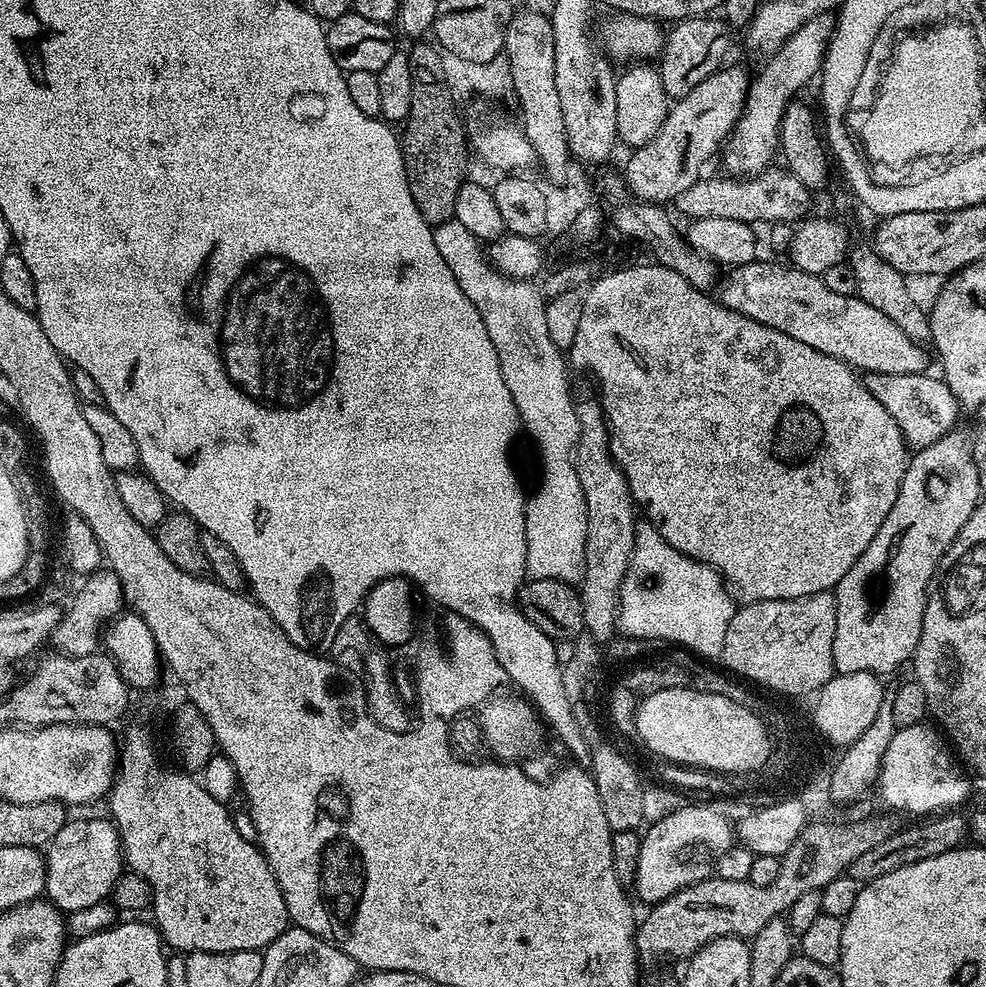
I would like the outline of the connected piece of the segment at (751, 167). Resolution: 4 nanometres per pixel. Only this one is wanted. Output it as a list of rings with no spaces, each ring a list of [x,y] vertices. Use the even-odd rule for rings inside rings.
[[[831,11],[818,14],[807,20],[794,34],[790,34],[788,41],[763,61],[764,69],[757,76],[755,74],[751,81],[744,112],[723,149],[725,173],[736,178],[747,178],[765,171],[773,163],[772,155],[775,157],[778,152],[780,123],[786,106],[801,95],[800,91],[812,79],[813,83],[821,75],[834,29],[836,22]]]

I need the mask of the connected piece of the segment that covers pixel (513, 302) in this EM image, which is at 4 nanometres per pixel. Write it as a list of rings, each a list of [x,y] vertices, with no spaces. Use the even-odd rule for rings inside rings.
[[[455,218],[447,220],[445,224],[435,225],[432,237],[438,246],[438,254],[442,254],[442,258],[446,258],[446,266],[450,266],[450,274],[454,274],[458,286],[462,286],[462,294],[466,294],[466,298],[474,302],[478,314],[482,314],[482,322],[486,322],[486,334],[490,334],[490,342],[494,342],[494,350],[498,350],[502,382],[506,382],[506,390],[510,390],[510,398],[514,398],[514,406],[520,415],[523,431],[528,431],[529,438],[536,443],[536,452],[540,455],[541,466],[544,467],[540,472],[540,485],[530,492],[526,500],[525,575],[530,580],[558,579],[566,584],[575,585],[583,579],[588,529],[586,498],[582,494],[574,463],[574,449],[580,442],[580,423],[572,392],[568,389],[570,368],[566,363],[565,353],[558,346],[554,346],[554,342],[550,342],[550,334],[546,331],[546,300],[535,283],[511,280],[496,271],[486,259],[481,241],[476,240],[474,234],[470,234],[470,230],[466,230],[466,226],[462,226],[462,222]]]

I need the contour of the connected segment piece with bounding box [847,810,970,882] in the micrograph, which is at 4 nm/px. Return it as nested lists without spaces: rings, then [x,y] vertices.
[[[956,810],[945,811],[925,819],[925,824],[912,824],[901,832],[900,829],[893,831],[892,836],[886,838],[886,842],[878,842],[874,850],[866,850],[866,854],[854,858],[854,862],[848,867],[847,875],[861,882],[877,880],[882,878],[882,874],[890,874],[890,870],[898,870],[926,858],[938,858],[938,854],[946,854],[961,847],[969,839],[970,820],[967,815],[959,816],[958,813],[960,812]]]

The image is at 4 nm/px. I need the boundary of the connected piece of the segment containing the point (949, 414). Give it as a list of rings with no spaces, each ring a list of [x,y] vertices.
[[[924,372],[886,374],[885,376],[872,374],[866,380],[870,394],[874,398],[878,398],[878,402],[882,402],[882,406],[886,406],[886,414],[890,414],[890,418],[894,418],[894,422],[898,424],[904,435],[904,443],[912,450],[919,450],[938,442],[938,438],[942,438],[950,430],[952,417],[957,417],[957,403],[950,386],[939,375],[928,375]]]

